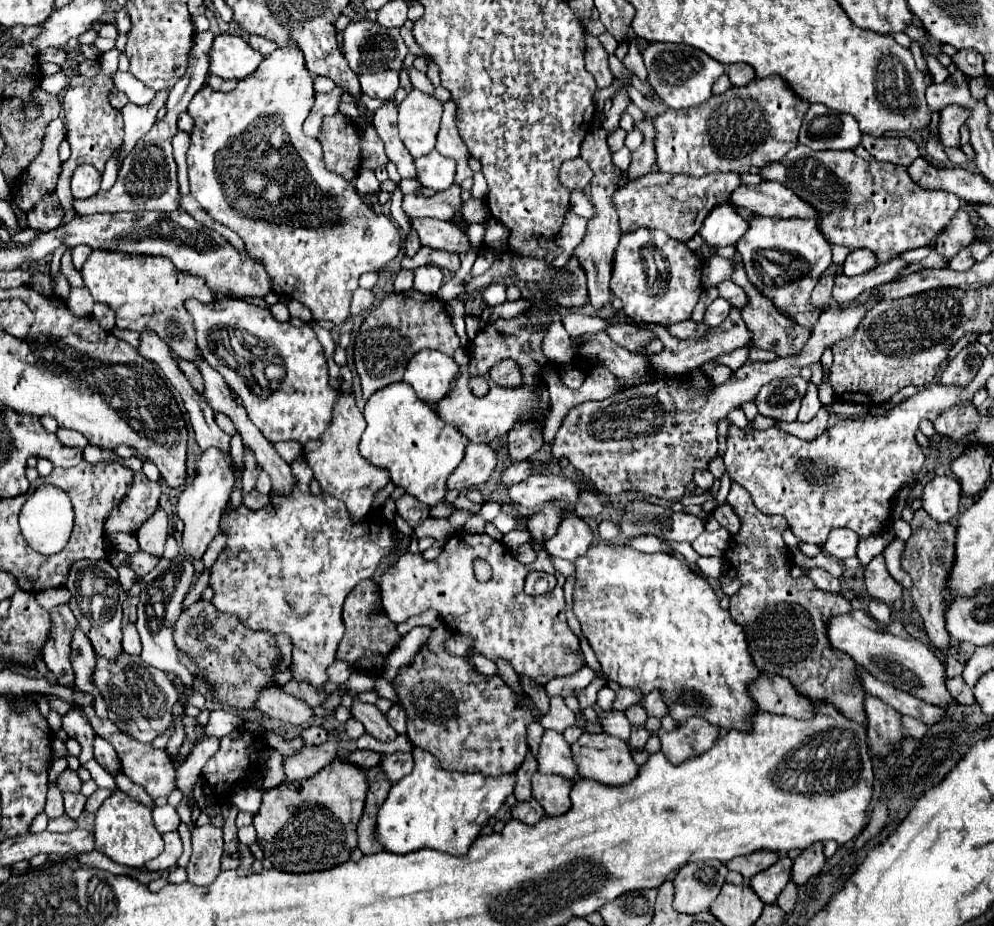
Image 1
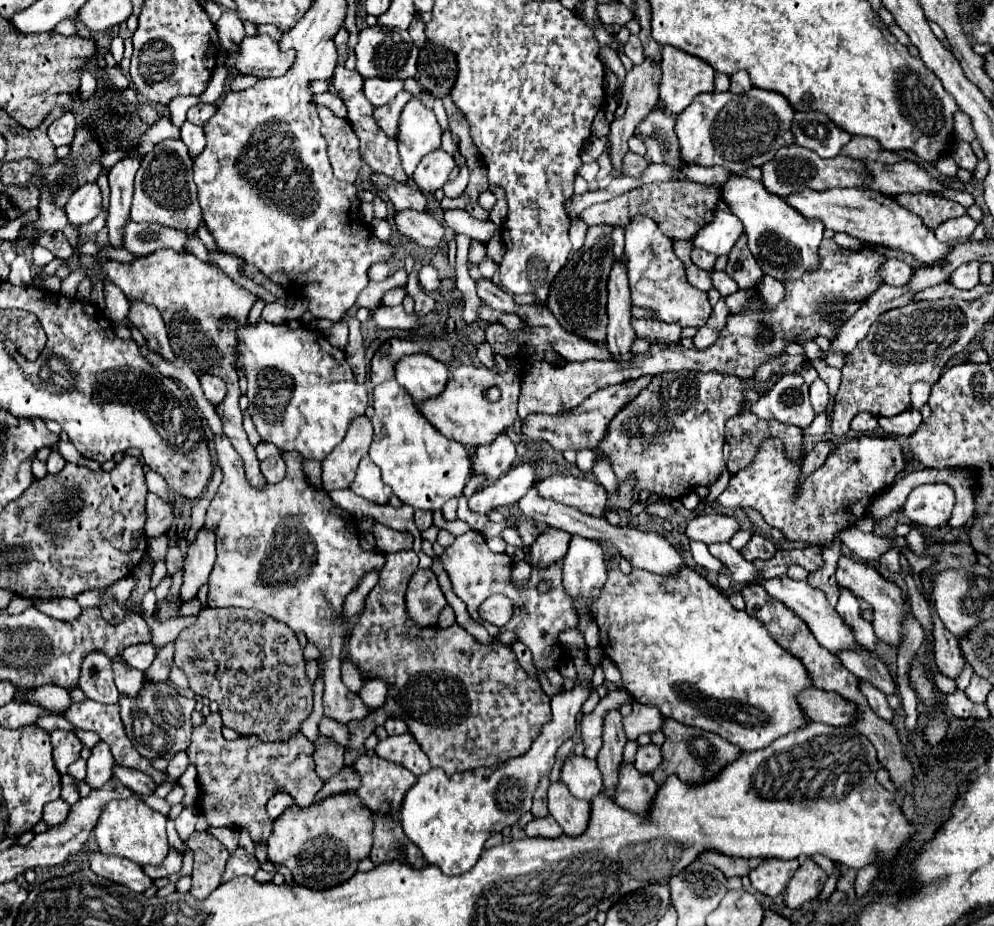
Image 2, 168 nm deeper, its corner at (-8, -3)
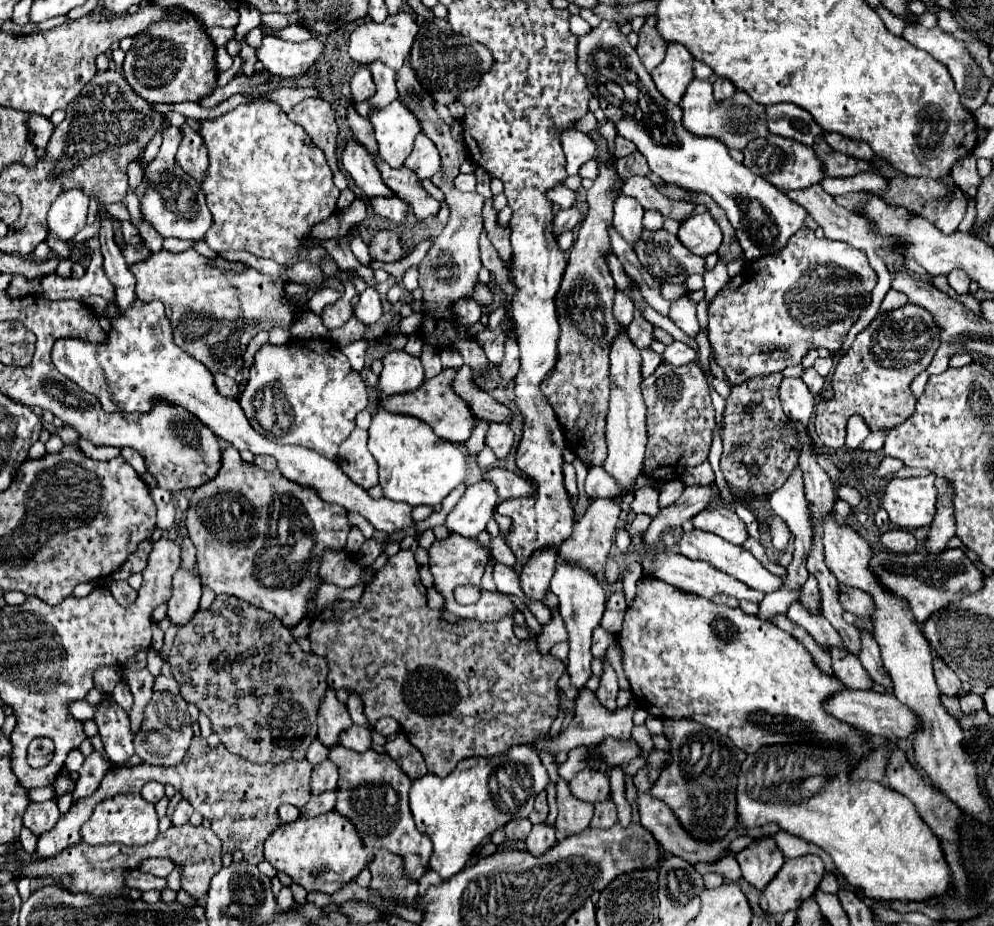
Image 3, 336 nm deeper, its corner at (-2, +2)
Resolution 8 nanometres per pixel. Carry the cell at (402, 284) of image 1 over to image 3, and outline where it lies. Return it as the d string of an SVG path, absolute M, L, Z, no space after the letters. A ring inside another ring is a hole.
M367 287L363 293L361 293L361 299L353 311L365 325L373 325L381 319L383 315L383 301L381 301L381 295L375 287Z

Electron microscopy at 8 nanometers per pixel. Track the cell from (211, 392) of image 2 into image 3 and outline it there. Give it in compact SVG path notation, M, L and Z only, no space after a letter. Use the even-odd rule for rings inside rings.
M213 375L215 377L215 387L223 397L233 397L237 393L237 381L225 375Z

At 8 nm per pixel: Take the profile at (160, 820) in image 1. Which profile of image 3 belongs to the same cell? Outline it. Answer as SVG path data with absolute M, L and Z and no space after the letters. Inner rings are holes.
M187 799L179 801L177 807L175 807L175 813L173 813L173 825L185 825L185 823L189 823L191 813L193 813L191 803Z

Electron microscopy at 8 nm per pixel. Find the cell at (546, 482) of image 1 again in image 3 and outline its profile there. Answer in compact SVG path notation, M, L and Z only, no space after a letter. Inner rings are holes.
M597 465L597 467L591 467L587 473L583 493L589 499L605 497L605 495L617 495L617 485L613 483L613 479L609 479L609 475L605 475L605 469Z

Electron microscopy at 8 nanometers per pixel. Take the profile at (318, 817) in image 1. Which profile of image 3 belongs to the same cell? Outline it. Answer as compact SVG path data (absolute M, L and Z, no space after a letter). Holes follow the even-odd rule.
M327 811L317 817L301 815L293 823L283 823L265 841L265 859L285 871L295 883L307 891L333 893L349 883L369 863L369 853L355 829L355 825L337 811Z

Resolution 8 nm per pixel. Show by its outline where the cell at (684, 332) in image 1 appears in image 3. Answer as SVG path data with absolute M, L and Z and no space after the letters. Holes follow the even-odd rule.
M635 315L635 319L629 325L629 339L639 349L649 347L653 343L653 325L647 319L643 319L641 315Z

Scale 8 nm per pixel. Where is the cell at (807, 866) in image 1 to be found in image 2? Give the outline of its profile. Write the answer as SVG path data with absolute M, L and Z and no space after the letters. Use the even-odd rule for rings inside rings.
M807 858L787 884L787 890L783 894L785 906L795 910L805 902L815 900L825 882L827 882L827 874L811 858Z

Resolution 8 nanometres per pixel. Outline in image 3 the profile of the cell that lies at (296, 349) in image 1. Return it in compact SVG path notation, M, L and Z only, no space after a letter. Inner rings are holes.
M329 337L305 341L305 349L295 341L283 345L263 343L255 353L247 387L239 399L239 405L255 431L271 435L271 439L281 445L303 445L319 455L325 455L327 459L337 459L339 445L355 429L355 415L363 411L367 403L367 387L363 377L349 365L349 359Z

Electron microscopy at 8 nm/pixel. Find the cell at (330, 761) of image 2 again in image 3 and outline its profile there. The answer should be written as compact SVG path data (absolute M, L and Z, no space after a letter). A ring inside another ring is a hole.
M325 759L313 767L311 791L313 791L313 795L319 795L319 793L335 789L335 787L337 787L337 767L333 765L333 761Z

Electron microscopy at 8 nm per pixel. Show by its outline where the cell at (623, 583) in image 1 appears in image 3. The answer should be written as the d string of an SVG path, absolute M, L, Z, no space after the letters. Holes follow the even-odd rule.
M639 579L637 595L625 609L623 629L615 635L621 645L621 663L629 679L631 693L641 709L653 717L693 719L727 735L745 753L755 753L769 743L847 743L855 753L855 767L861 761L861 733L847 723L827 715L821 703L841 691L841 681L823 675L815 667L809 651L789 633L773 623L747 615L739 607L715 605L695 593L681 591L661 579Z

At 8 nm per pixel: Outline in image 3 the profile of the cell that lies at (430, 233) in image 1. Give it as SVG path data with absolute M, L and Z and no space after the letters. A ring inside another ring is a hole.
M375 197L371 199L373 203L373 211L381 217L387 217L389 221L401 225L407 221L407 211L409 211L409 205L403 201L403 199L397 199L397 197Z

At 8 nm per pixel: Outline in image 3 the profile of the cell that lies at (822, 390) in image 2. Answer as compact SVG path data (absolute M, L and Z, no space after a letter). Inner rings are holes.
M811 367L811 369L807 369L803 375L801 375L801 379L805 381L805 385L809 387L809 391L813 393L813 395L821 395L821 391L823 391L823 387L825 387L825 379L821 377L821 375L817 375L817 371Z

